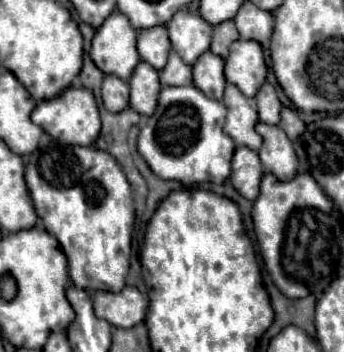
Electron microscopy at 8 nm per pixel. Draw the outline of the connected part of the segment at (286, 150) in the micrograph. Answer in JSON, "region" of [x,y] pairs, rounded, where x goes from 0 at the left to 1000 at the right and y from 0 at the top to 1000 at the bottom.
{"region":[[[753,347],[741,364],[765,386],[765,415],[753,426],[753,449],[759,449],[765,477],[776,489],[799,494],[817,517],[858,506],[869,460],[863,460],[852,409],[823,381],[823,369],[811,358],[765,352],[765,347]]]}

